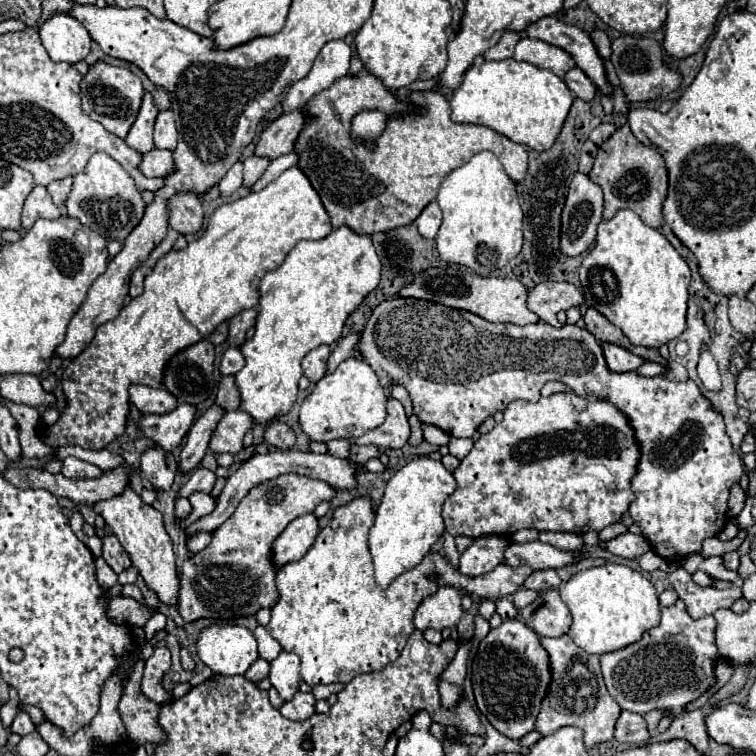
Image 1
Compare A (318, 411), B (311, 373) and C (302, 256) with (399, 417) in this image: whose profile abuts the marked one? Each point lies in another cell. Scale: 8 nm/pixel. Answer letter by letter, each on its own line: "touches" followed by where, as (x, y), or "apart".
A: touches (378, 425)
B: apart
C: apart

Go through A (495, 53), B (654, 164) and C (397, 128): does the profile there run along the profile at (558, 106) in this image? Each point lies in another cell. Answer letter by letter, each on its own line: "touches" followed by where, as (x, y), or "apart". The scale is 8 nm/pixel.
A: touches (499, 60)
B: apart
C: touches (484, 125)

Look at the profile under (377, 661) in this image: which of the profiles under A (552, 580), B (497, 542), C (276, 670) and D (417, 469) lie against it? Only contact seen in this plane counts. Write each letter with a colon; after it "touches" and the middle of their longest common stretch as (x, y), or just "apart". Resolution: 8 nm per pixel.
A: touches (527, 578)
B: touches (481, 574)
C: touches (299, 659)
D: touches (372, 561)

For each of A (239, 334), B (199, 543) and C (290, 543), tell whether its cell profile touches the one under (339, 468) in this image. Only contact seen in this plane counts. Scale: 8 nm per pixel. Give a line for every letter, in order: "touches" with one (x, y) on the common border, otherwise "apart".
A: apart
B: touches (199, 533)
C: apart

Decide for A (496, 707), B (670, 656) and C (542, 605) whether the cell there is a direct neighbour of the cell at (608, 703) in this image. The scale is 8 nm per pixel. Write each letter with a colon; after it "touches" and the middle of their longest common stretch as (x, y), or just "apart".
A: touches (551, 679)
B: touches (605, 684)
C: touches (554, 636)

